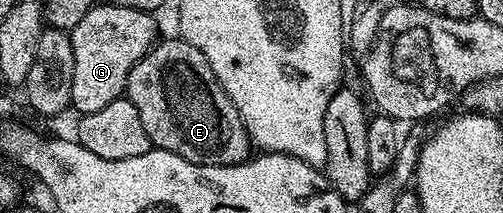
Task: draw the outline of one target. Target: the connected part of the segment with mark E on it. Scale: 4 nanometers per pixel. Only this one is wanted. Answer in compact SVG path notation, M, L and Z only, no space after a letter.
M181 38L163 40L151 45L151 49L129 70L126 99L137 106L137 114L145 125L154 147L177 154L194 164L239 164L252 155L253 145L247 136L247 127L237 114L229 94L217 82L205 54Z

